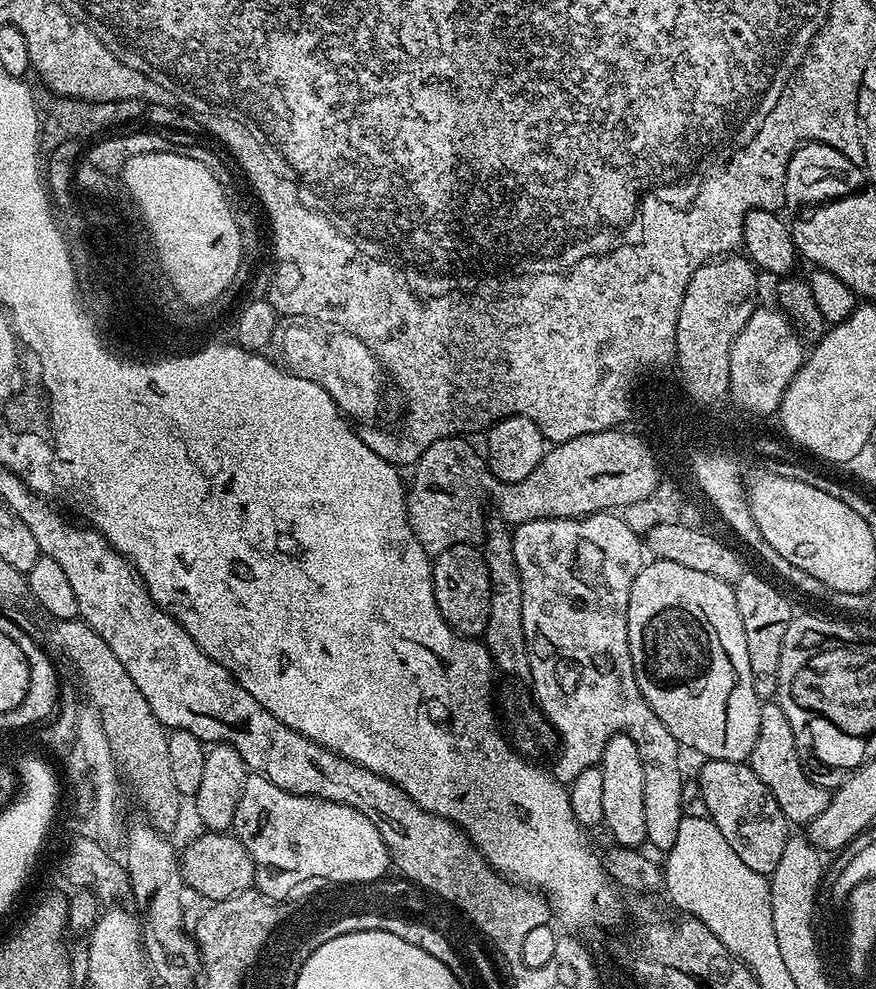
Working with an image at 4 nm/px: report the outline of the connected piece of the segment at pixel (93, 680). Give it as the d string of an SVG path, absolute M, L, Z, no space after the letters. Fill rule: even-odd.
M79 618L59 621L55 627L65 654L80 672L91 698L89 701L99 714L121 779L125 785L127 782L139 804L144 807L143 815L147 822L156 831L170 834L180 820L184 800L172 775L167 729L158 722L133 678L115 657L114 650L93 627Z

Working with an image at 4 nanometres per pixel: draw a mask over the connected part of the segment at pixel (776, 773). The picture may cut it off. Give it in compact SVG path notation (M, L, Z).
M779 702L761 703L758 742L754 742L754 750L749 754L746 763L754 770L754 774L758 774L758 779L766 785L766 790L774 794L789 825L806 826L814 818L818 818L818 814L822 814L826 806L830 806L832 792L824 784L812 780L809 769L796 749L790 718L786 718Z

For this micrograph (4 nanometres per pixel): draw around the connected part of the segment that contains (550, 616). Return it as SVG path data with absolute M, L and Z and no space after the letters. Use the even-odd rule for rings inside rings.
M594 512L591 516L583 518L573 518L570 520L531 520L525 524L518 524L512 528L512 541L514 542L514 560L518 562L518 574L522 578L522 630L526 634L526 646L528 647L528 657L530 658L530 674L532 675L532 682L530 685L531 691L536 691L534 695L535 703L538 705L540 712L543 713L544 719L554 727L558 737L558 755L560 757L556 760L556 768L554 767L554 775L558 783L562 785L571 784L574 778L578 778L578 774L582 774L582 770L587 768L595 768L600 763L602 754L606 750L606 742L610 742L612 736L627 734L632 737L632 741L638 746L638 754L642 758L642 766L644 767L644 777L646 778L646 834L648 835L647 843L653 844L654 847L660 851L660 854L667 854L674 846L674 838L678 838L678 826L684 821L684 814L681 805L681 793L683 782L686 779L685 773L680 773L680 752L682 753L681 744L676 741L674 734L670 734L670 730L666 730L666 726L662 726L662 718L658 718L658 714L654 714L654 710L650 710L650 706L646 702L646 698L642 698L642 690L638 690L638 682L634 678L634 662L630 662L630 642L628 641L628 607L630 606L630 586L634 586L634 578L638 578L638 574L644 569L646 563L646 548L642 543L642 536L635 533L623 520L620 514L613 514L612 512Z

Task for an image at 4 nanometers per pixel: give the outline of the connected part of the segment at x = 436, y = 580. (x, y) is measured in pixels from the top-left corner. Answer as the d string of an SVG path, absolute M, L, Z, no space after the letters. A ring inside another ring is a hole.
M470 544L442 550L432 560L432 585L438 610L442 610L442 618L446 618L448 625L460 636L483 637L490 614L490 578L483 551Z

